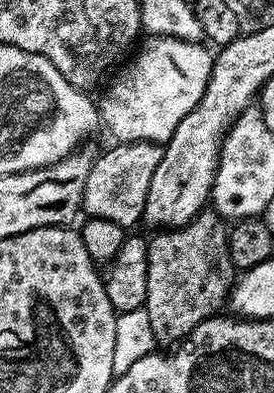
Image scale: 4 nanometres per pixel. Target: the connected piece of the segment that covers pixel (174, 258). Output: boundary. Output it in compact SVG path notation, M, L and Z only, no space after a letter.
M213 208L201 210L193 220L183 226L162 228L148 242L148 292L145 309L149 323L152 324L153 336L157 345L170 348L187 338L206 318L215 317L221 306L227 305L232 289L234 265L230 263L230 254L226 250L227 223Z

